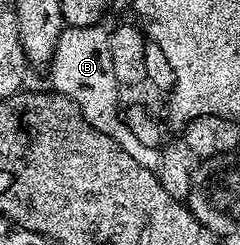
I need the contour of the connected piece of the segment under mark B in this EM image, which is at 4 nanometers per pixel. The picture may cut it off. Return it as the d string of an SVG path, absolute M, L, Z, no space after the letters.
M102 24L95 26L64 26L56 43L56 51L49 63L52 88L76 103L83 117L92 128L110 137L125 153L130 154L145 169L156 171L162 161L162 150L149 147L132 135L119 105L121 84L115 77L115 67L111 60L108 28Z

